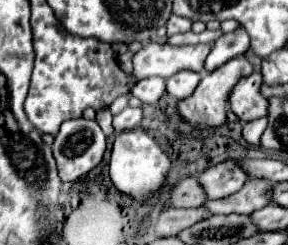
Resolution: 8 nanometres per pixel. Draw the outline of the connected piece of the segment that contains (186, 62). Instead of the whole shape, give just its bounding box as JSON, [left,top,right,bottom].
[133,41,211,79]

